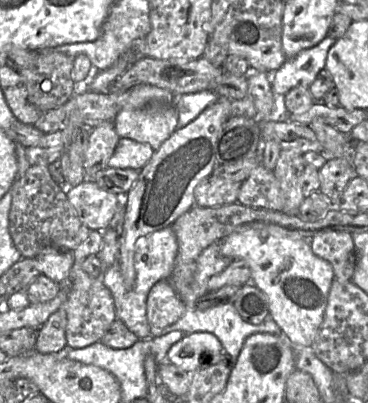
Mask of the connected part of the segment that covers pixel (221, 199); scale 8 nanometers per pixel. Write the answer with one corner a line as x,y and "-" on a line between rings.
211,175
195,188
195,206
218,207
236,203
241,184

